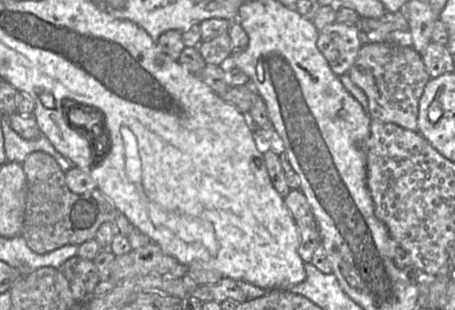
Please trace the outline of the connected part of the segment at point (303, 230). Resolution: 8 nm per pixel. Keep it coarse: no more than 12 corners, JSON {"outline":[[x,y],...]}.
{"outline":[[300,189],[284,202],[298,229],[298,254],[309,263],[320,244],[311,206]]}

